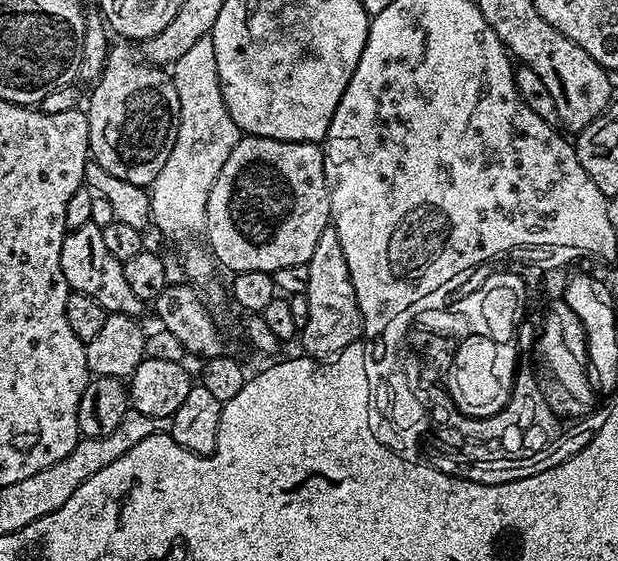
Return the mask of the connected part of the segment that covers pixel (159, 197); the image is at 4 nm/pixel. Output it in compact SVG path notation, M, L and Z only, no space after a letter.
M210 35L201 37L197 45L173 64L173 78L181 101L179 132L173 153L169 153L169 161L165 161L165 169L157 173L149 188L151 222L154 230L159 230L167 239L191 239L206 232L207 206L213 181L217 181L217 173L221 173L225 161L229 161L229 153L233 153L239 143L241 132L223 100L217 53L213 53Z

